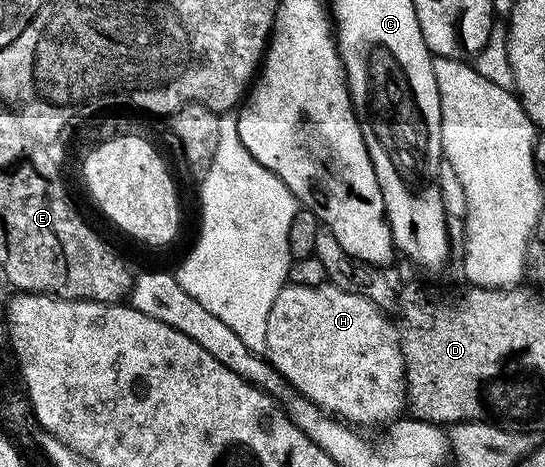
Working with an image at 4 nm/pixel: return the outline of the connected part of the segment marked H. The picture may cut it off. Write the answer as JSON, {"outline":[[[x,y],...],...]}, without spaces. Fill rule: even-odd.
{"outline":[[[290,283],[283,286],[283,290],[277,295],[273,307],[269,311],[269,331],[267,332],[267,352],[265,357],[271,362],[273,367],[280,372],[280,375],[287,380],[298,394],[304,395],[308,400],[314,401],[320,406],[324,414],[334,415],[347,423],[357,423],[355,421],[383,421],[390,423],[404,412],[407,405],[407,368],[403,362],[403,348],[399,346],[399,331],[394,320],[391,321],[386,312],[374,305],[369,299],[361,295],[353,295],[349,291],[339,289],[330,283],[318,285],[317,287],[301,287]]]}

